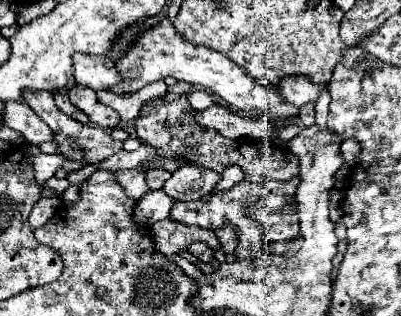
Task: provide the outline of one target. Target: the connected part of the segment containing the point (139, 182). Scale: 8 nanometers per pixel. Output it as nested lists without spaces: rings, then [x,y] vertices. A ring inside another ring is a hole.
[[[140,169],[116,171],[114,175],[118,175],[118,183],[122,185],[124,193],[134,201],[138,201],[148,191],[148,185],[146,185],[146,179],[144,179],[144,171],[140,171]]]

